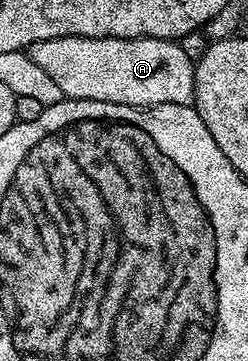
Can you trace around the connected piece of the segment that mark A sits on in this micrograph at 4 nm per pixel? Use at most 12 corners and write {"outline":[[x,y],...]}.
{"outline":[[158,37],[27,52],[62,98],[192,105],[195,61]]}

